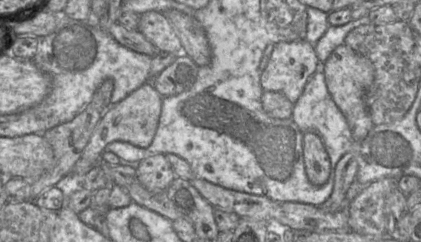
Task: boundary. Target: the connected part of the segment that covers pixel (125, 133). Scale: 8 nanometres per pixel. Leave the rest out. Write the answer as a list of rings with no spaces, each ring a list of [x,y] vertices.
[[[148,81],[120,102],[110,106],[95,126],[80,159],[71,173],[64,176],[55,185],[63,192],[66,198],[82,188],[84,176],[95,165],[100,163],[101,155],[108,144],[114,141],[123,141],[140,148],[146,148],[152,143],[160,118],[162,98],[154,88],[152,81]]]

